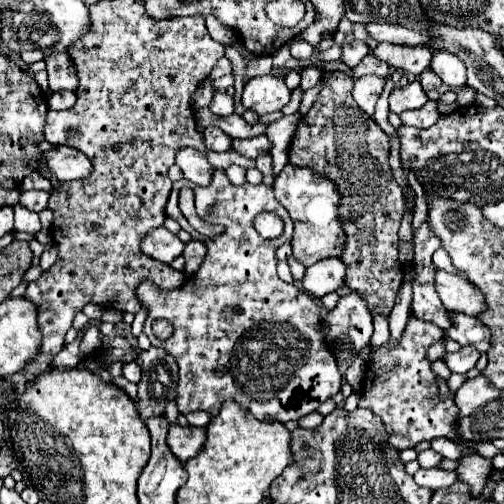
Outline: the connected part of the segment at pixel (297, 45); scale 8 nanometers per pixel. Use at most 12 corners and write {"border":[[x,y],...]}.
{"border":[[294,38],[292,58],[306,62],[314,48],[306,40]]}

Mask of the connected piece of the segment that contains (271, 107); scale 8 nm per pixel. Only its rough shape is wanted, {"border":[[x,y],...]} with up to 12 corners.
{"border":[[252,78],[242,92],[246,110],[260,116],[290,100],[284,78]]}

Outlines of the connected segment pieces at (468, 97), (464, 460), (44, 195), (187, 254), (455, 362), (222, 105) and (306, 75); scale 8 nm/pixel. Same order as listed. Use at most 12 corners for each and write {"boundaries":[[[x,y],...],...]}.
{"boundaries":[[[466,87],[457,93],[460,107],[475,102],[476,90]],[[476,452],[458,458],[458,482],[482,496],[492,472],[492,458]],[[22,192],[20,204],[32,212],[46,208],[48,192]],[[192,240],[182,256],[184,270],[192,274],[206,258],[206,244]],[[470,346],[444,354],[450,372],[466,374],[480,358]],[[214,92],[210,110],[216,116],[230,116],[234,100],[226,92]],[[308,66],[300,72],[302,88],[308,90],[322,78],[322,68]]]}

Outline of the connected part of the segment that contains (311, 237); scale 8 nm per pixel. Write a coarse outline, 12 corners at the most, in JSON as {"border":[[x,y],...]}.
{"border":[[286,164],[276,200],[306,268],[340,256],[340,196],[328,178]]}

